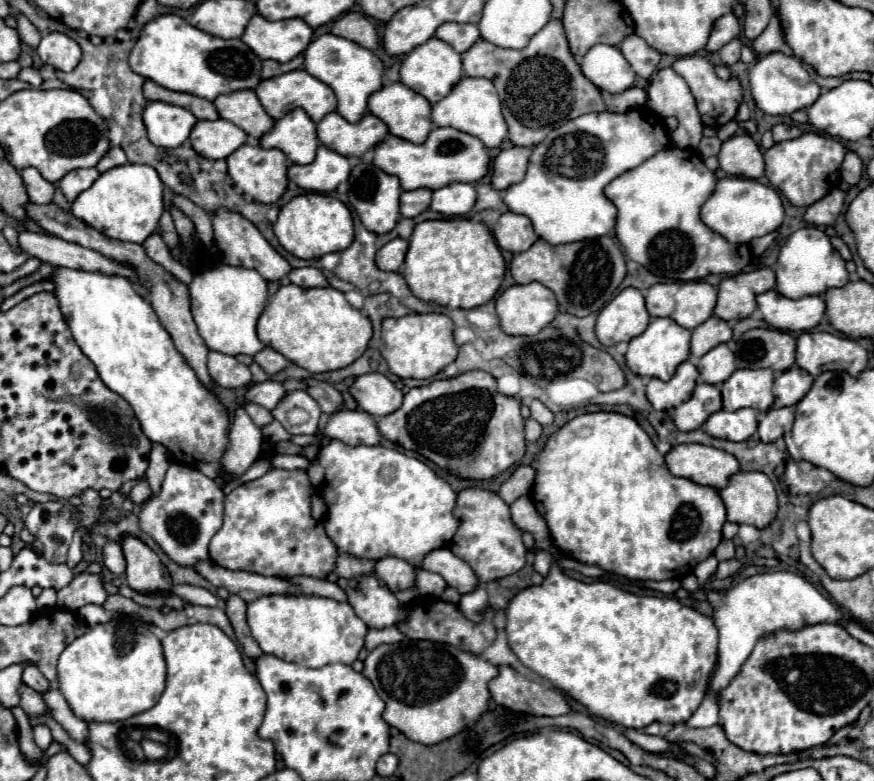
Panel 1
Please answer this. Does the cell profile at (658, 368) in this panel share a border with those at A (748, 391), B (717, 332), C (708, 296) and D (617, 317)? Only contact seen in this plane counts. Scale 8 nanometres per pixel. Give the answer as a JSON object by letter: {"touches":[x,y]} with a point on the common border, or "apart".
{"A":"apart","B":{"touches":[690,345]},"C":{"touches":[673,320]},"D":{"touches":[641,333]}}

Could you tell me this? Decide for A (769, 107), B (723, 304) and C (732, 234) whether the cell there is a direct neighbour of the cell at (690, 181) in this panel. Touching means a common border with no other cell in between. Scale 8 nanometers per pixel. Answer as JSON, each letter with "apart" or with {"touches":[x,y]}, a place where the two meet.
{"A":"apart","B":{"touches":[734,274]},"C":{"touches":[711,228]}}

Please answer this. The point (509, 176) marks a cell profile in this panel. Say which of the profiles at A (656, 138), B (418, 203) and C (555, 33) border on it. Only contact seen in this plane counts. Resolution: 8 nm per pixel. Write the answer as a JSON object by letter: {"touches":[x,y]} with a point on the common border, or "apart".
{"A":{"touches":[524,174]},"B":"apart","C":{"touches":[523,146]}}

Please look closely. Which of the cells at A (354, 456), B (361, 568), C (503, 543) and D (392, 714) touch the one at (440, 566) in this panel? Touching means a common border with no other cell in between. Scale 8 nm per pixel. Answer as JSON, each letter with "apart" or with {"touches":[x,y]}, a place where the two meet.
{"A":{"touches":[431,551]},"B":"apart","C":{"touches":[467,564]},"D":"apart"}

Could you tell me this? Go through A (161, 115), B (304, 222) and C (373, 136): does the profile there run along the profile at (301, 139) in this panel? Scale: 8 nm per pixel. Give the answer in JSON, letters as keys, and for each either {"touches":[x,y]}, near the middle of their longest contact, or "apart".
{"A":"apart","B":"apart","C":{"touches":[316,133]}}

